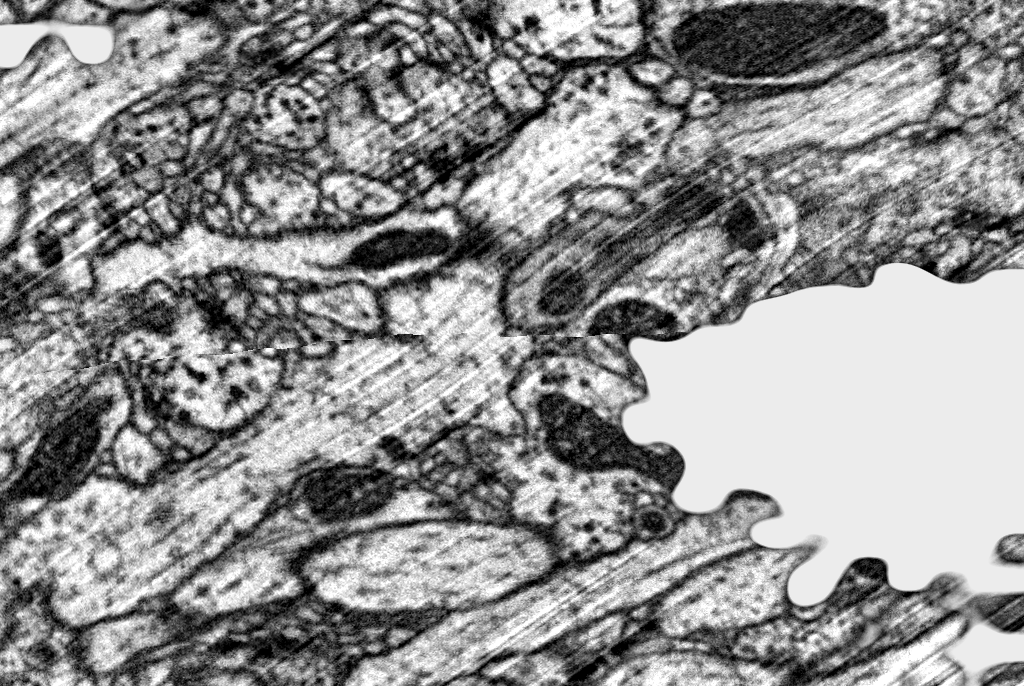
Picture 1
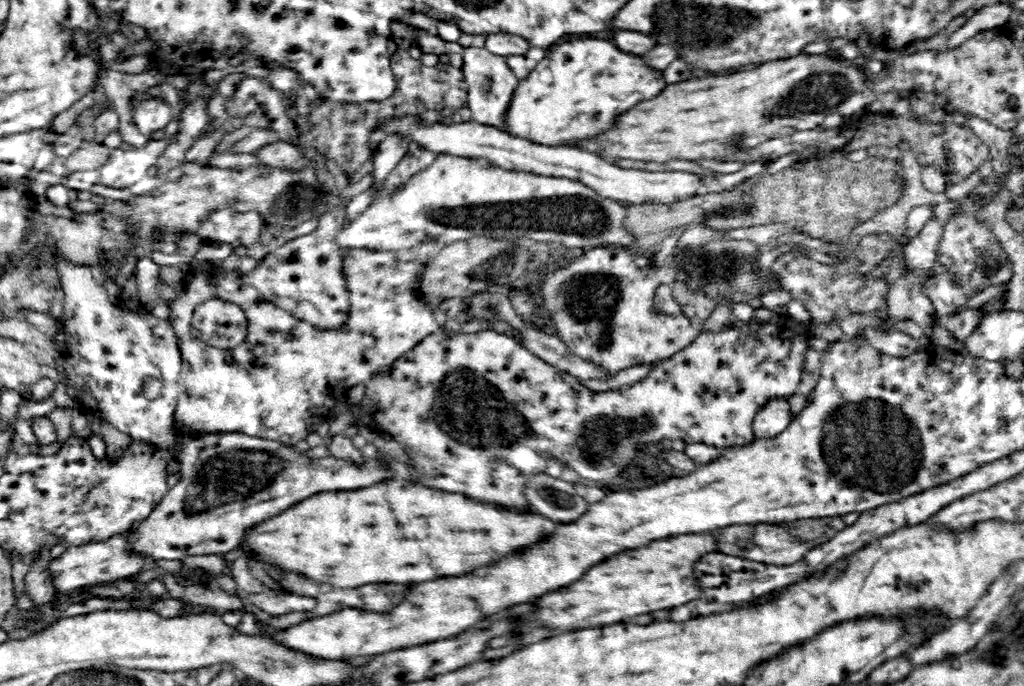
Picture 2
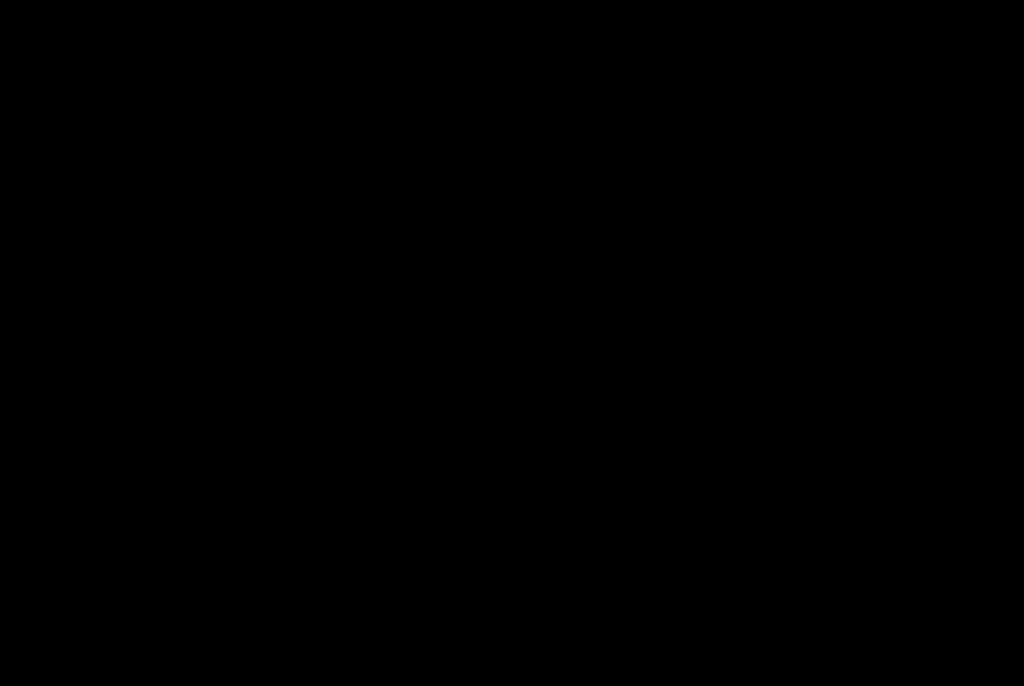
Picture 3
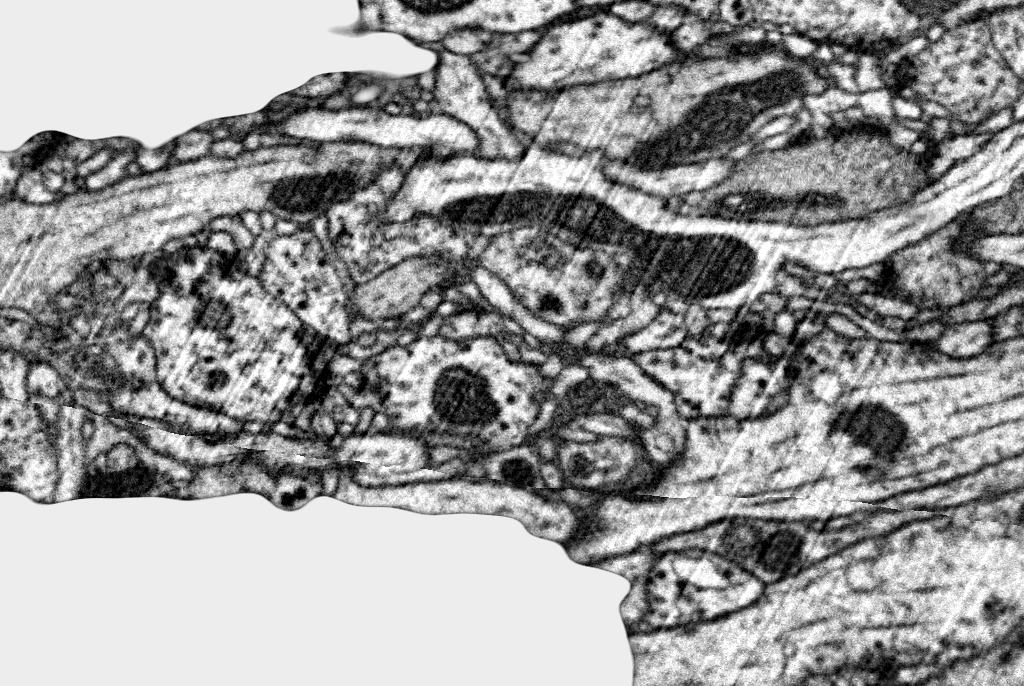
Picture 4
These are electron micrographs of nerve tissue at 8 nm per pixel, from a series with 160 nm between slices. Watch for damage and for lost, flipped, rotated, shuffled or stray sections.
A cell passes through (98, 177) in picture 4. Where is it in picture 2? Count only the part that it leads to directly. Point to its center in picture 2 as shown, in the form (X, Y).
(127, 166)

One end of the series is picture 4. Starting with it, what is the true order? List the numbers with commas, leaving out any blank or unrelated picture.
4, 2, 1

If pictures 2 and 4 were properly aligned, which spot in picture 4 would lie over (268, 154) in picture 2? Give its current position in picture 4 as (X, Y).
(250, 150)

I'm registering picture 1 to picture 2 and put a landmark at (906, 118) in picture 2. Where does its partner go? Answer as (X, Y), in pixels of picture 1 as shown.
(956, 141)

